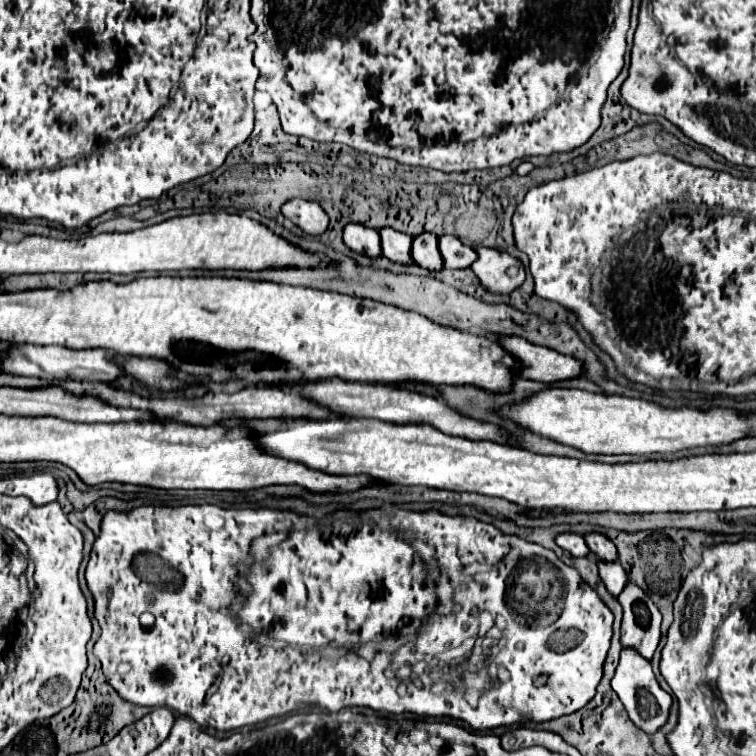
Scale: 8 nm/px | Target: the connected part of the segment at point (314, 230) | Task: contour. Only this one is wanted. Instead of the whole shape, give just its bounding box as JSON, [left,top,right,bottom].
[282,198,328,236]

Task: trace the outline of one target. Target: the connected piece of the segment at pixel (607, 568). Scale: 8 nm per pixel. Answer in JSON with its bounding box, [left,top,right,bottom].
[598,560,628,596]

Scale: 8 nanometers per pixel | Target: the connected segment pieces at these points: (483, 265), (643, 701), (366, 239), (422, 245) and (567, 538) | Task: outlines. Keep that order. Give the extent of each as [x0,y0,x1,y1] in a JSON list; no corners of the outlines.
[[472,248,524,294],[612,648,672,734],[344,224,382,258],[412,232,444,272],[556,532,590,556]]

